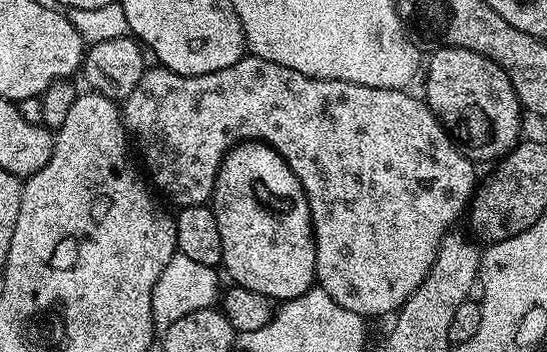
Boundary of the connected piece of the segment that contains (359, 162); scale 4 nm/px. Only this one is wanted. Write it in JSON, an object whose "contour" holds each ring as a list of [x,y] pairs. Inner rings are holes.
{"contour":[[[246,54],[239,62],[235,62],[235,66],[227,66],[227,70],[215,70],[211,74],[198,76],[175,74],[170,68],[160,66],[146,67],[143,78],[139,80],[139,86],[131,90],[131,94],[120,105],[120,109],[125,118],[126,133],[135,141],[136,147],[137,144],[141,147],[141,156],[145,159],[145,168],[149,171],[148,179],[152,187],[162,197],[170,196],[181,208],[209,204],[212,201],[215,178],[219,174],[221,162],[229,153],[229,149],[236,144],[260,142],[271,145],[285,159],[287,166],[291,166],[295,178],[299,178],[309,203],[315,238],[316,283],[327,294],[331,294],[331,298],[335,298],[335,302],[339,302],[343,310],[351,310],[360,316],[372,318],[372,316],[385,316],[388,312],[389,315],[396,313],[398,308],[405,305],[407,298],[411,298],[411,294],[421,285],[423,278],[427,278],[442,238],[456,225],[453,223],[456,222],[457,215],[468,204],[470,207],[475,196],[475,185],[478,183],[477,176],[473,173],[474,161],[458,147],[452,135],[445,131],[445,125],[437,119],[424,99],[417,97],[416,100],[413,96],[405,95],[409,94],[402,94],[391,88],[359,86],[355,82],[342,80],[320,80],[314,76],[299,74],[299,70],[291,70],[287,66],[279,66],[275,62],[267,62],[258,56]]]}

